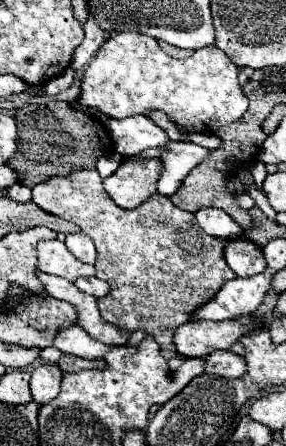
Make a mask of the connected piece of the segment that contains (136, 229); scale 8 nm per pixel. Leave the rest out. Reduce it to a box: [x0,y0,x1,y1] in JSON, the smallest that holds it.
[33,170,235,360]

